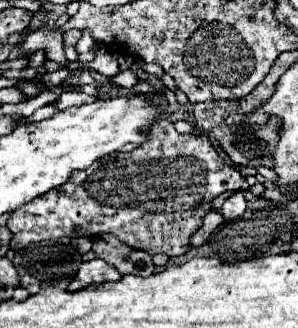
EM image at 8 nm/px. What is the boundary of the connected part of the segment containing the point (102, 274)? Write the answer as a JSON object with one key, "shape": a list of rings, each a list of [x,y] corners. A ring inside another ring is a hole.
{"shape":[[[89,260],[89,262],[83,262],[79,266],[79,272],[75,274],[75,278],[71,280],[71,284],[67,286],[67,290],[81,290],[81,288],[87,288],[89,284],[99,284],[99,282],[107,282],[107,280],[121,280],[121,274],[109,266],[105,260]]]}

